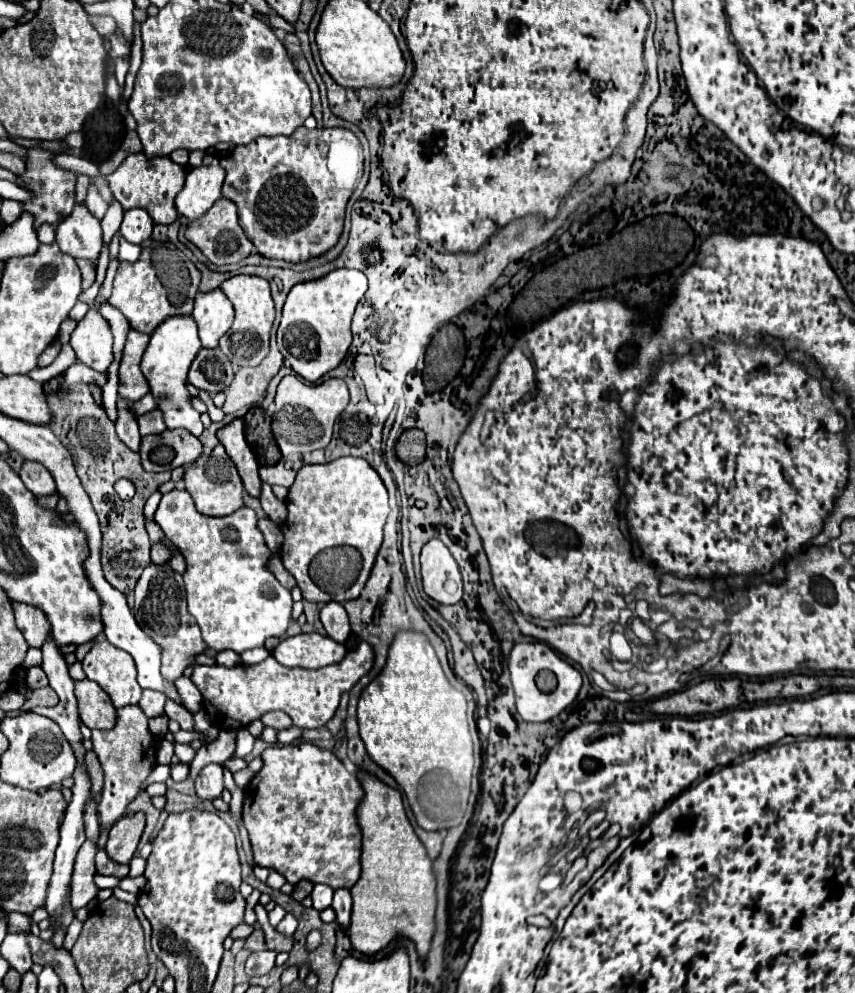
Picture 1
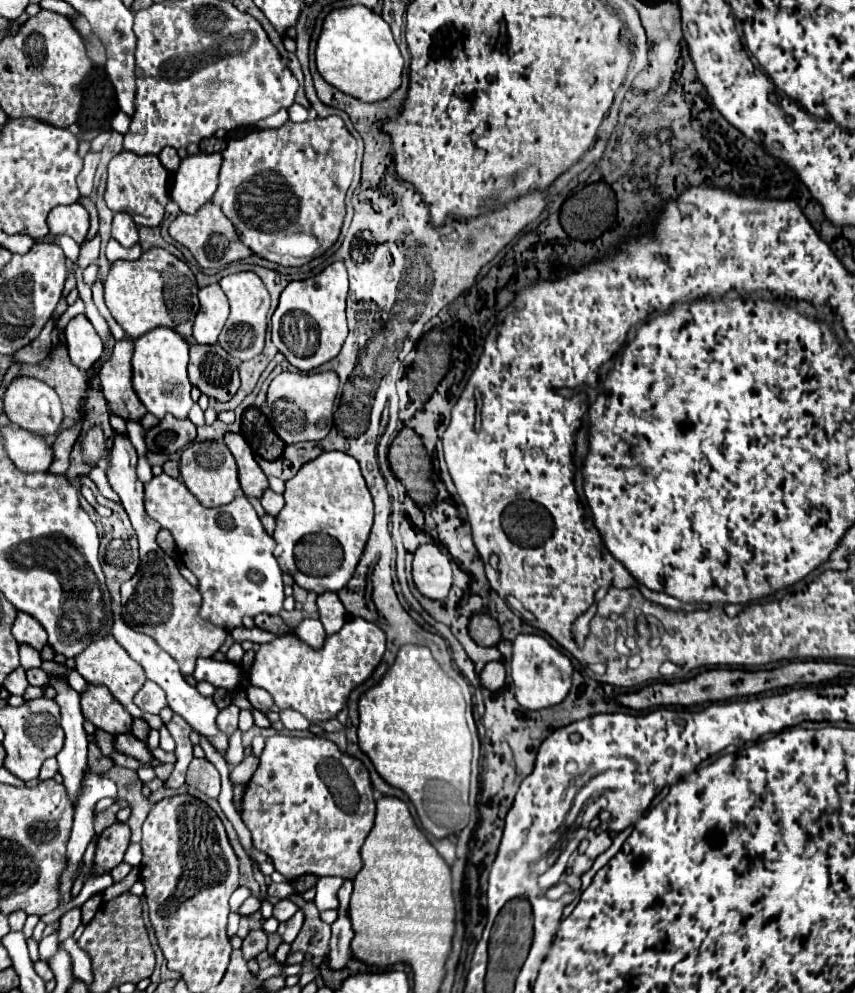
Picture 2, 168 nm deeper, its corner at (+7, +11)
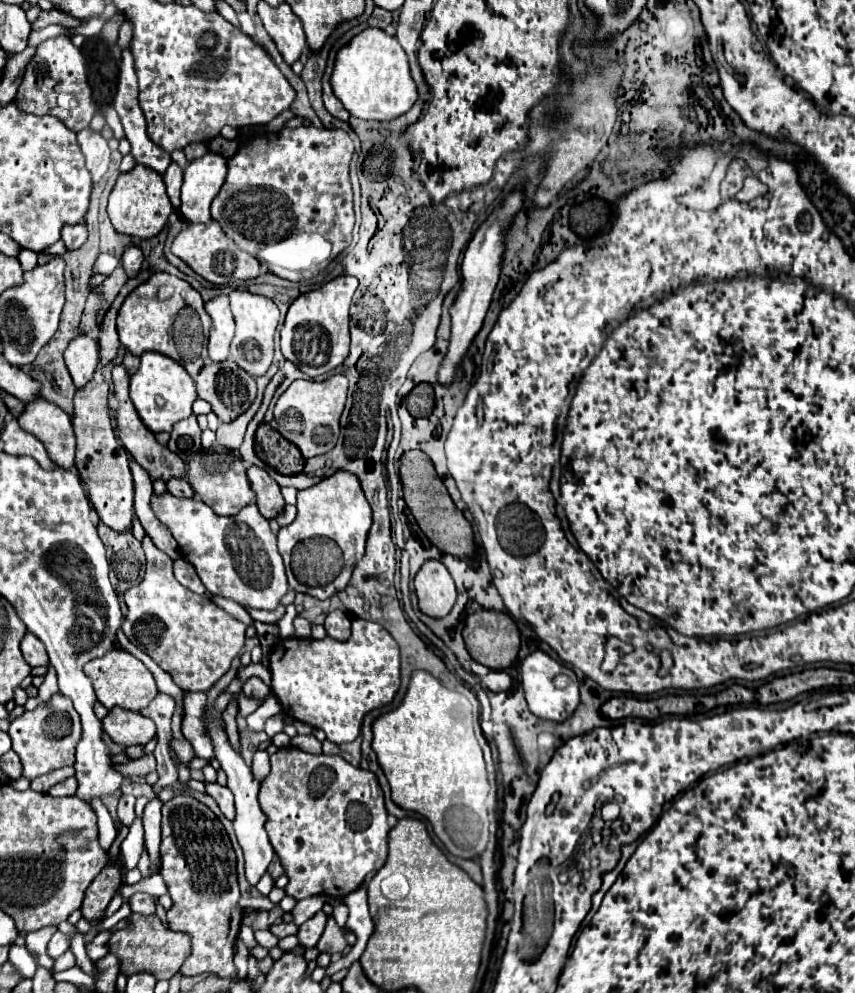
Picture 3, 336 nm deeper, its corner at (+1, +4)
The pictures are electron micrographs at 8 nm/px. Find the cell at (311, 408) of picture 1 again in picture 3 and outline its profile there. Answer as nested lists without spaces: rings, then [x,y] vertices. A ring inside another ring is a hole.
[[[333,375],[325,381],[293,381],[275,405],[275,419],[271,421],[271,427],[287,441],[295,443],[305,459],[331,451],[339,439],[339,419],[347,399],[347,387],[349,381],[343,375]]]

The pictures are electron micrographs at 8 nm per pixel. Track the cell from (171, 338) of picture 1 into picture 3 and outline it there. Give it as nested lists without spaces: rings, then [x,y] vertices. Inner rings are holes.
[[[153,351],[141,355],[141,365],[129,381],[129,395],[139,419],[151,433],[169,433],[173,423],[177,423],[179,419],[187,419],[191,415],[191,405],[197,399],[195,383],[187,375],[187,371],[173,359],[167,359],[165,355]]]

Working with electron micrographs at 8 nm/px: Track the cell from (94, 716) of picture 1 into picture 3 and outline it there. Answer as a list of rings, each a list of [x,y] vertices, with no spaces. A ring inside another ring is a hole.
[[[111,709],[109,715],[103,719],[105,733],[119,745],[147,745],[155,737],[155,723],[147,717],[143,717],[137,711],[125,711],[125,709]]]

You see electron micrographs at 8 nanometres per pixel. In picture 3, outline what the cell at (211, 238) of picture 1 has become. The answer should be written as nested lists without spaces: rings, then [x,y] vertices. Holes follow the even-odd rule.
[[[215,221],[203,223],[203,225],[193,225],[193,223],[185,225],[181,229],[181,233],[175,237],[171,251],[179,259],[183,259],[199,277],[203,277],[205,281],[209,281],[217,287],[223,287],[233,281],[251,281],[261,275],[261,263],[255,257],[241,251],[233,239],[227,239],[227,235],[223,235],[219,223],[215,223]]]

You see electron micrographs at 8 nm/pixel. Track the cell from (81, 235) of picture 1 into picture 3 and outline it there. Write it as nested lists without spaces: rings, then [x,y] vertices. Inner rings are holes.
[[[67,225],[67,227],[63,227],[61,239],[63,239],[67,251],[79,249],[87,239],[87,227],[85,225]]]

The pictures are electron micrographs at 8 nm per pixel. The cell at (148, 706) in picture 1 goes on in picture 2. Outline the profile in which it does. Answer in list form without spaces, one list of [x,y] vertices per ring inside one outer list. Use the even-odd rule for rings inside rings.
[[[147,680],[143,684],[143,688],[135,694],[135,704],[143,710],[143,712],[151,712],[151,714],[159,714],[161,708],[167,706],[167,700],[165,700],[165,692],[153,684],[151,680]]]

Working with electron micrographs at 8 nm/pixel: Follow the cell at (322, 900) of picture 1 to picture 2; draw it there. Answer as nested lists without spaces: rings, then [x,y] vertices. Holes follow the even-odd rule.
[[[323,876],[317,880],[317,894],[315,894],[315,906],[319,910],[329,910],[329,908],[337,908],[337,890],[343,884],[343,878],[329,878]]]

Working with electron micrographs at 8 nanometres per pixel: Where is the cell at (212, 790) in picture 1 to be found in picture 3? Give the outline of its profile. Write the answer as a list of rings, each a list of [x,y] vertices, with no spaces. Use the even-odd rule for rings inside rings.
[[[207,783],[207,793],[217,801],[221,813],[233,821],[235,819],[235,805],[233,805],[233,795],[227,787],[221,787],[219,783]]]

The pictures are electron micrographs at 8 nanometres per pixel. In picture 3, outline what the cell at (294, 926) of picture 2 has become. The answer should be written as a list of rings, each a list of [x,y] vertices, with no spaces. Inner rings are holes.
[[[319,911],[313,919],[309,919],[307,923],[303,923],[303,925],[299,927],[297,939],[299,939],[299,943],[301,943],[305,949],[317,945],[317,941],[321,939],[321,935],[323,935],[323,931],[325,931],[327,919],[329,919],[327,913],[325,913],[325,911]]]

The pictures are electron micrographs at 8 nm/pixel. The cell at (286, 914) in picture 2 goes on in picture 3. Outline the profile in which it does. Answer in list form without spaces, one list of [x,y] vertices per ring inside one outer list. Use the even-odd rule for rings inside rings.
[[[307,897],[307,899],[301,899],[295,909],[291,911],[293,915],[293,923],[297,925],[303,925],[307,919],[311,919],[317,911],[321,911],[325,905],[325,899],[323,897]]]

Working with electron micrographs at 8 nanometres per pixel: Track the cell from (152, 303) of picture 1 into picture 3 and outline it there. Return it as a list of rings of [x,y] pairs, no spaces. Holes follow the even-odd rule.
[[[167,273],[151,275],[149,281],[129,293],[117,315],[119,341],[129,353],[141,357],[145,351],[157,351],[185,369],[193,369],[193,377],[205,363],[209,329],[211,317],[203,309],[201,295],[187,281]]]

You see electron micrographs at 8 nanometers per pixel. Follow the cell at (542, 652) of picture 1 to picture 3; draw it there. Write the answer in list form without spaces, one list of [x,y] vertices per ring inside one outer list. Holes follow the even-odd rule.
[[[535,651],[527,655],[521,663],[521,685],[525,689],[525,699],[533,715],[549,721],[565,721],[580,703],[579,681],[576,674],[557,663],[543,651]]]

